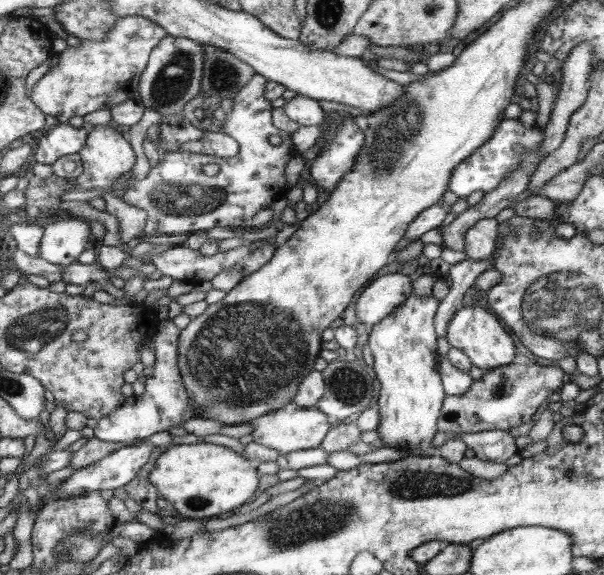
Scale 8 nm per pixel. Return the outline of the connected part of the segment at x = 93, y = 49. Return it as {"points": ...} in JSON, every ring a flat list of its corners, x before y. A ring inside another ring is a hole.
{"points":[[146,16,120,17,119,22,116,22,116,26,112,27,111,34,108,34,106,39,94,41,88,39,88,41,81,41,81,46,67,47,67,49,63,50,60,53,58,63,56,63,52,69,49,69,49,71,36,82,36,85,32,86,32,100,34,100,44,112,56,116,60,123,66,123,70,118,74,118,74,116,86,116,86,114,96,112,96,110,110,110,110,108,115,107,116,104,122,104,124,100,136,100,136,102,141,102,139,97,139,80,142,78,144,68,147,67,148,60,151,58,151,52,159,46,160,42,163,42,164,38,167,38,168,34,166,28,162,28,162,26,156,24,154,20,148,20]]}

